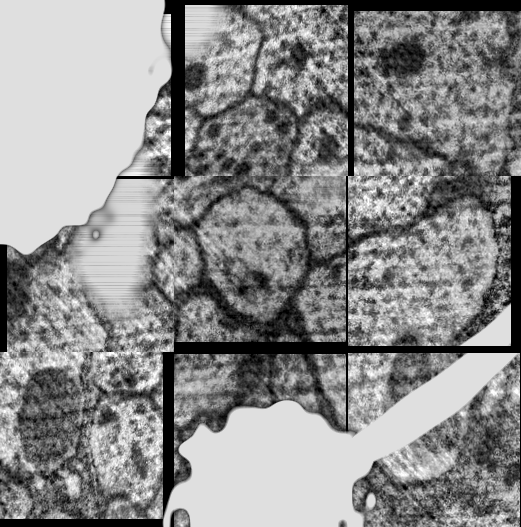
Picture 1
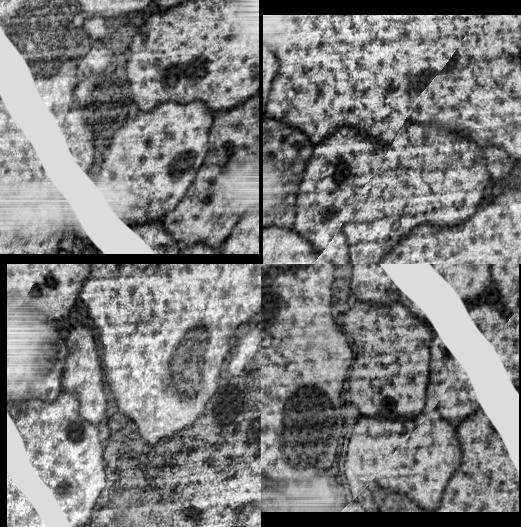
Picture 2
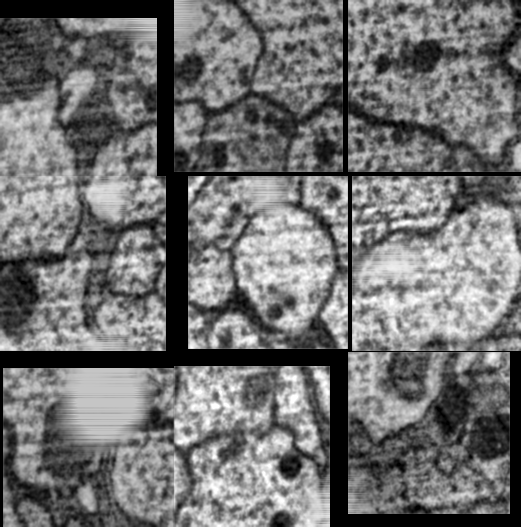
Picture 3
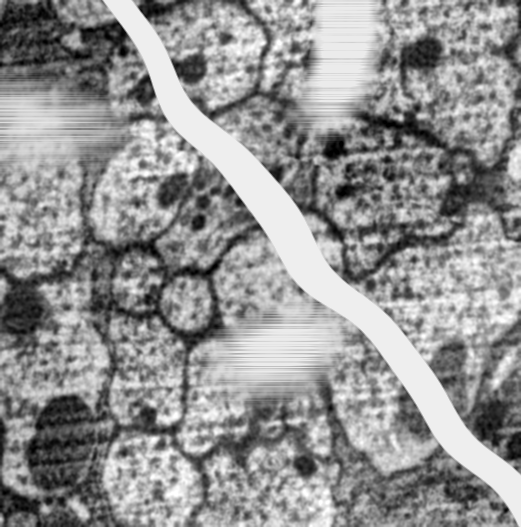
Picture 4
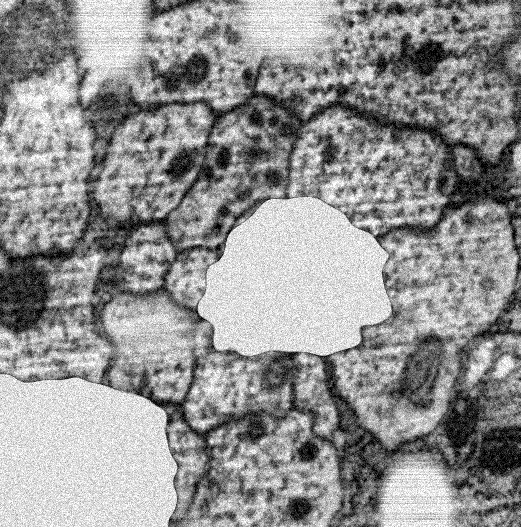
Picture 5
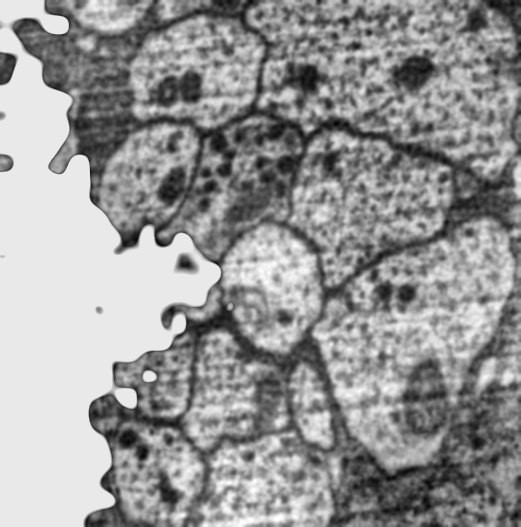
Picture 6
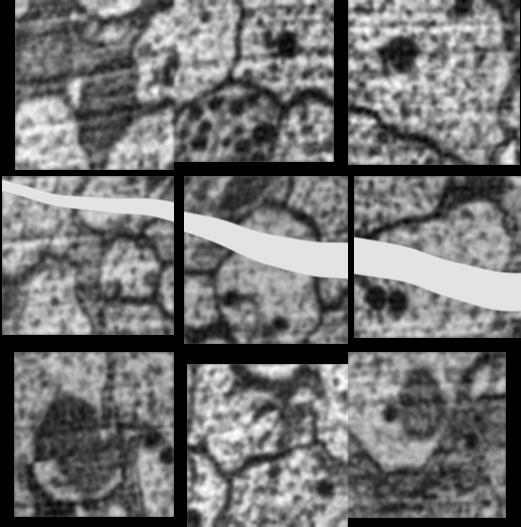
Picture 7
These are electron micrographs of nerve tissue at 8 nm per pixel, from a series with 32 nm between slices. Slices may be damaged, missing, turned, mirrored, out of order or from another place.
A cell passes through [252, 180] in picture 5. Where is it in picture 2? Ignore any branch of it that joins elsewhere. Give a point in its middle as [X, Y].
[253, 148]

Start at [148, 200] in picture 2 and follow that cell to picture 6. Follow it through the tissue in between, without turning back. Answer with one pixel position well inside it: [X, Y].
[143, 186]

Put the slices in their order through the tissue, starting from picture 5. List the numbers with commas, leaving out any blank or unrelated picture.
5, 3, 2, 4, 1, 6, 7

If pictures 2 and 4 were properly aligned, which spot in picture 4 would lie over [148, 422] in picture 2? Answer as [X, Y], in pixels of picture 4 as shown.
[381, 452]

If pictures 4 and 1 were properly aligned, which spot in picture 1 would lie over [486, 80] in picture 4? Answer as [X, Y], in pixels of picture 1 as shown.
[478, 88]

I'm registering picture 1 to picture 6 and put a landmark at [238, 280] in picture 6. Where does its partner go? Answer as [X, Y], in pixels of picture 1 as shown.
[217, 248]

